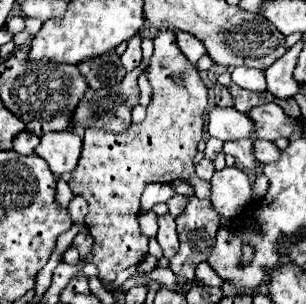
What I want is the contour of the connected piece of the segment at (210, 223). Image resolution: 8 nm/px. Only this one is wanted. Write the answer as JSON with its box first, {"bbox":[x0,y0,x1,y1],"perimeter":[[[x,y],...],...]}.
{"bbox":[169,180,221,284],"perimeter":[[[175,180],[170,183],[175,192],[188,199],[187,208],[185,212],[177,218],[177,234],[179,234],[179,242],[181,242],[181,248],[179,252],[169,260],[169,268],[175,272],[177,280],[183,284],[187,280],[193,280],[193,270],[199,262],[207,260],[213,244],[215,244],[215,236],[217,236],[217,230],[219,230],[219,222],[221,222],[221,216],[217,216],[213,204],[209,200],[199,200],[194,194],[193,188],[189,182]]]}

